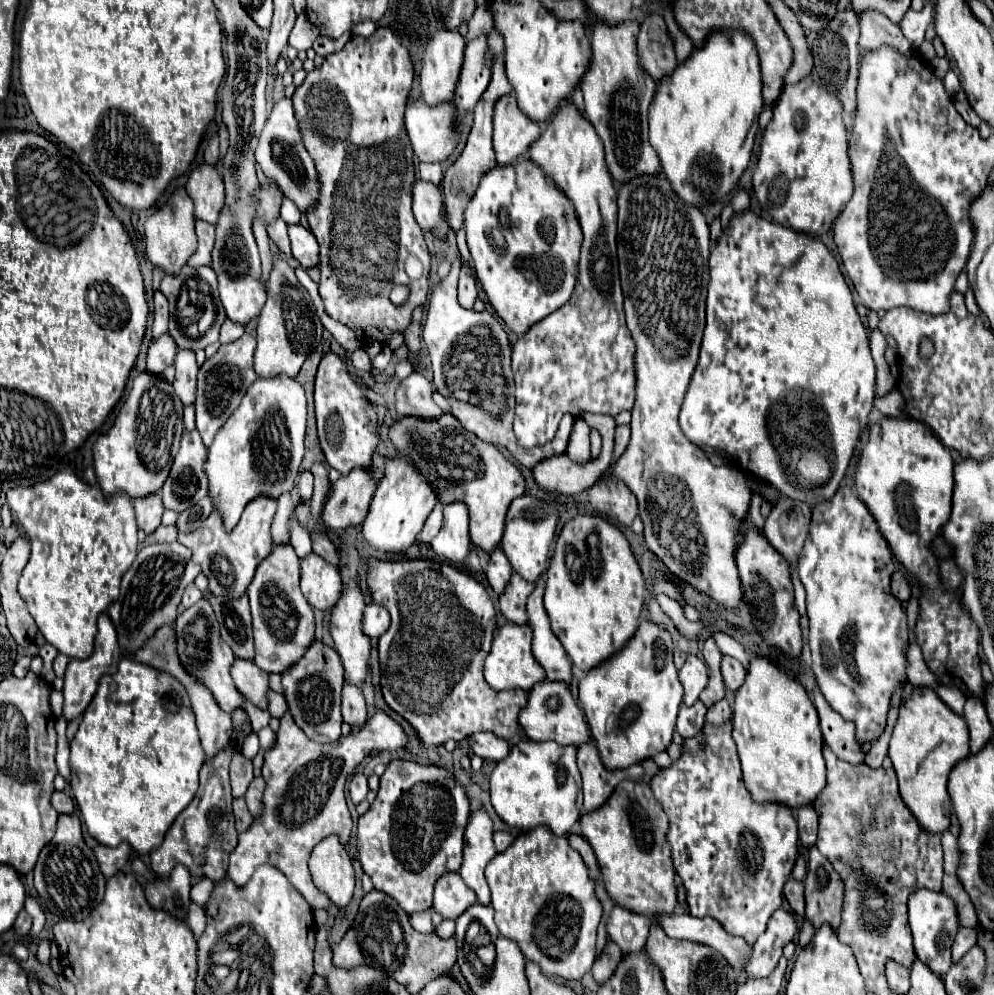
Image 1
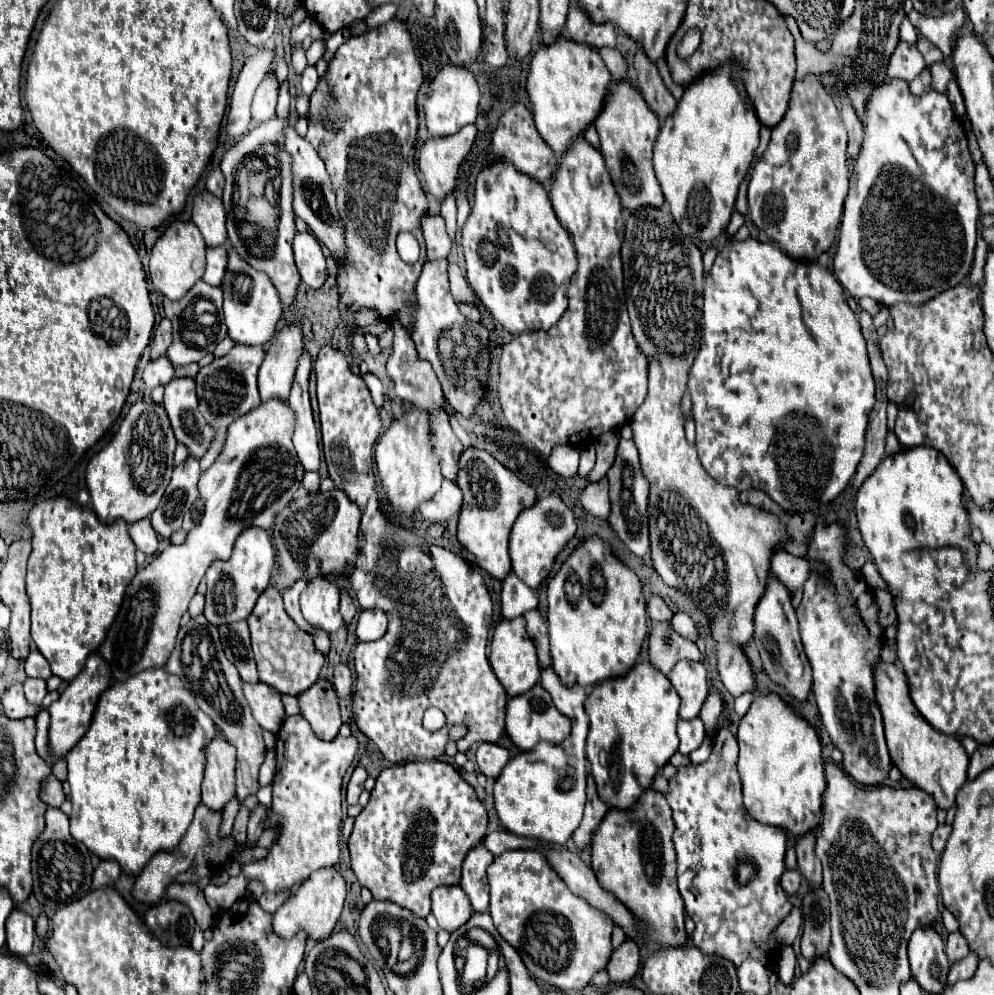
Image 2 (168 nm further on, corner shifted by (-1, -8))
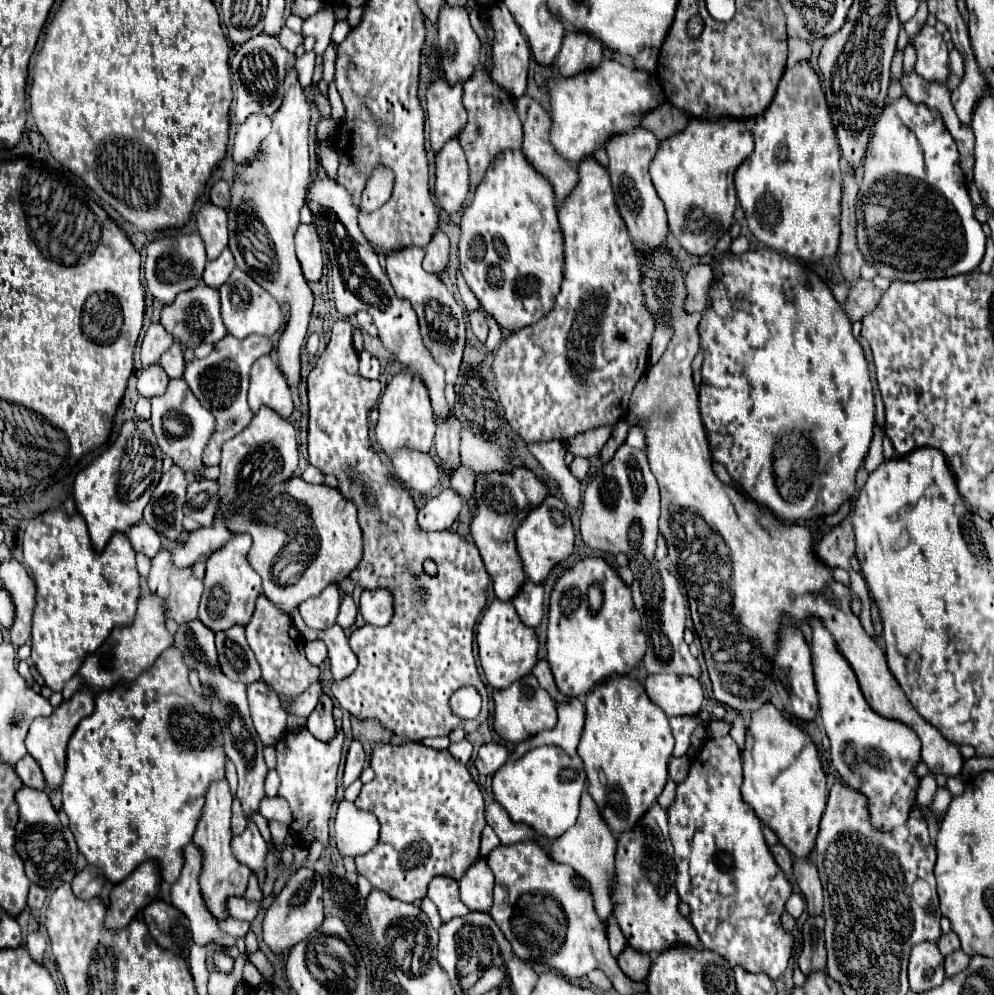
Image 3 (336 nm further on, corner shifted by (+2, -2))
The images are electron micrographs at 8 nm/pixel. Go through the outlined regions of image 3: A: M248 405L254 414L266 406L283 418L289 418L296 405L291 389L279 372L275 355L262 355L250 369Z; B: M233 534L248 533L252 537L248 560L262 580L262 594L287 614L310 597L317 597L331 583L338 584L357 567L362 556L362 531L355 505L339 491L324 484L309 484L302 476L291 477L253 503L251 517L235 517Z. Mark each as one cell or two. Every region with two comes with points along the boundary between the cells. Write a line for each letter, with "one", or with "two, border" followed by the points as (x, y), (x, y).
A: one
B: one

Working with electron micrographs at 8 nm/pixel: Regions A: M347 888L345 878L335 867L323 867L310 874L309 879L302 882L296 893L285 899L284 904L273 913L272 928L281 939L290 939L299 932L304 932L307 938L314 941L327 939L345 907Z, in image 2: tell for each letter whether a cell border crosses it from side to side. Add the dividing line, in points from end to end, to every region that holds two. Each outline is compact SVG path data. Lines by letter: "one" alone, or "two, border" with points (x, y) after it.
A: one

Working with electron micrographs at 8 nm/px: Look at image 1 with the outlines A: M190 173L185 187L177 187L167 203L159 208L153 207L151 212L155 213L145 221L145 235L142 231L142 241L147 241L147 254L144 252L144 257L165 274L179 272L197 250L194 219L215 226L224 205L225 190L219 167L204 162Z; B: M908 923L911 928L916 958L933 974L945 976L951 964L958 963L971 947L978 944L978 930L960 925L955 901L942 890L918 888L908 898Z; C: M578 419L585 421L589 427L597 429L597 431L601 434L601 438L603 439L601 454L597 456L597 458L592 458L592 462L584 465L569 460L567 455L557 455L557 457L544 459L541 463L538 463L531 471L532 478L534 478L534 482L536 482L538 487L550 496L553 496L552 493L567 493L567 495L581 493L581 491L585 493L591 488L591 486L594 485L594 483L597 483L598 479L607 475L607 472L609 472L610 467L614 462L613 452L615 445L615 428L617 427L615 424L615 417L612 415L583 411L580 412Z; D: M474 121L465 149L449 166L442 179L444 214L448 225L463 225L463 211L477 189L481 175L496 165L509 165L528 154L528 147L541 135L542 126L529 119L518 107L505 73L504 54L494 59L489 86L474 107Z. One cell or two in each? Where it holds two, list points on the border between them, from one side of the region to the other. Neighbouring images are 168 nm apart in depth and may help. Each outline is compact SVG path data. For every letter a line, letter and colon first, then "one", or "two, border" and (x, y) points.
A: two, border (186, 186), (188, 195), (193, 203), (193, 214), (196, 217)
B: two, border (961, 925), (951, 945), (950, 960), (952, 963)
C: one
D: two, border (512, 92), (503, 94), (493, 105), (491, 140), (497, 163)

